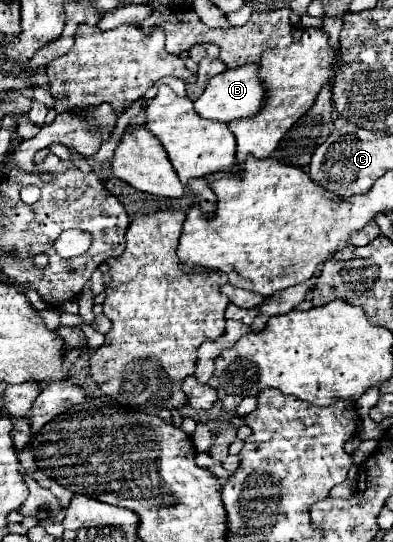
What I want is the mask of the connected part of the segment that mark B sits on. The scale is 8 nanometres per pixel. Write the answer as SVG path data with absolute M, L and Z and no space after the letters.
M243 64L231 70L225 70L217 76L213 76L205 88L205 92L193 102L195 112L201 118L207 120L217 120L217 122L231 122L237 118L251 116L253 112L259 112L263 104L263 86L257 80L257 66L253 64Z

